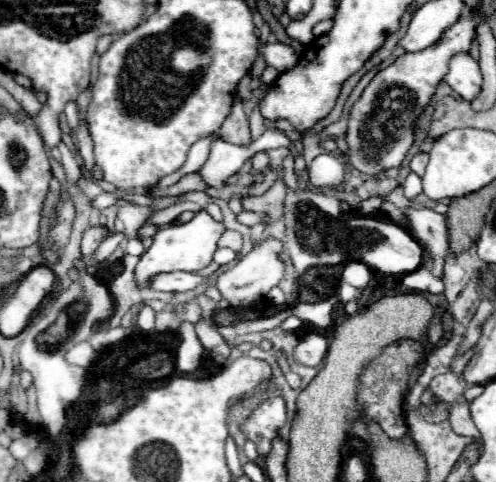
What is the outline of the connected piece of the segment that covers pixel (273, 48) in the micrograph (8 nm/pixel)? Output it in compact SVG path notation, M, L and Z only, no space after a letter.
M260 43L258 53L262 55L264 63L278 69L278 71L288 71L298 63L298 53L284 45L284 43Z

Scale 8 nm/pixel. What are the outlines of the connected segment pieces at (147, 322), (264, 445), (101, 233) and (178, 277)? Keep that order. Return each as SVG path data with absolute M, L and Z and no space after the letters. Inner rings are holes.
M144 305L138 315L138 327L140 329L152 329L154 327L154 309L150 305Z
M266 391L260 407L242 425L242 431L250 441L256 443L260 455L268 455L272 439L280 435L280 427L286 421L286 403L278 391Z
M88 227L82 237L82 255L92 255L100 241L108 237L108 233L110 231L106 227Z
M160 273L148 279L146 287L156 291L188 291L194 289L202 281L202 275L198 273Z

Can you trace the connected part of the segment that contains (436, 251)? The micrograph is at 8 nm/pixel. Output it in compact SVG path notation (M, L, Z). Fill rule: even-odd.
M408 207L404 211L408 221L408 229L412 229L414 239L428 251L430 255L430 271L438 279L442 279L444 259L448 255L448 227L444 215L432 209L414 209Z

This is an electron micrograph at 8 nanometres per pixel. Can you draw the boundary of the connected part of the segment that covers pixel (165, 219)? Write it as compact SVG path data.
M178 203L178 205L172 205L172 207L168 207L168 209L162 209L162 211L156 211L156 213L152 213L146 221L144 221L144 225L164 225L164 223L170 223L170 221L174 221L182 211L188 211L188 209L194 209L192 207L192 203Z

